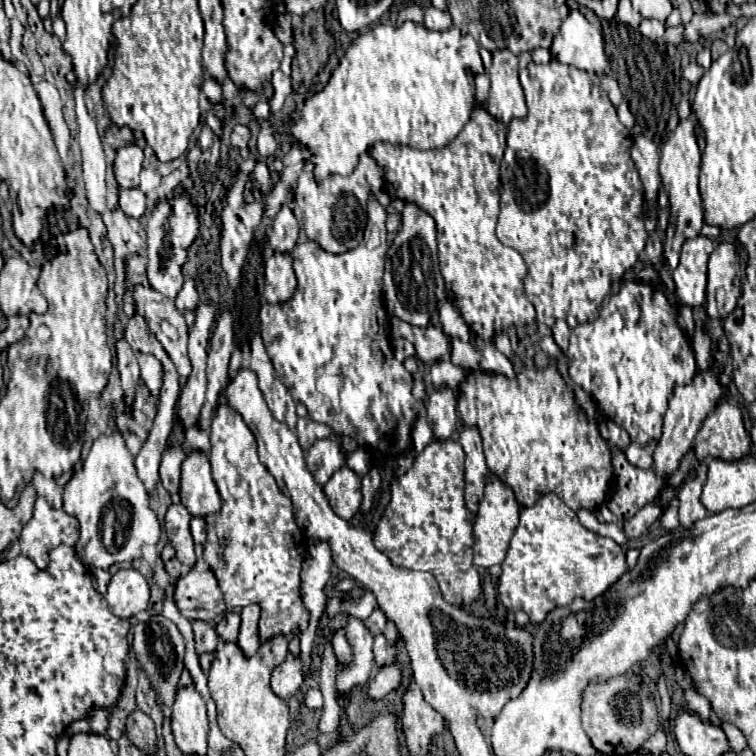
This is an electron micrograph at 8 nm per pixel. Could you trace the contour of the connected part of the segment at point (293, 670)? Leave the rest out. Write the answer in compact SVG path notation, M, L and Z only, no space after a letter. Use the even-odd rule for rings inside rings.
M288 655L288 659L276 667L272 671L272 679L270 679L270 689L280 697L280 699L290 699L300 685L304 683L304 675L302 675L302 663L300 657Z

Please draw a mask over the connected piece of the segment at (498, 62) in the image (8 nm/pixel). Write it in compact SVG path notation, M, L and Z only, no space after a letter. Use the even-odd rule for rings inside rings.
M502 49L494 53L490 81L492 87L488 97L488 111L504 125L508 125L514 117L524 117L526 99L518 81L518 57L512 51Z

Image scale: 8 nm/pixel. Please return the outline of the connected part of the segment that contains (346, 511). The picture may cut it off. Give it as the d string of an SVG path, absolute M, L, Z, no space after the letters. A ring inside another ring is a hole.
M344 465L322 487L332 511L338 517L342 517L344 521L350 521L354 517L354 513L358 511L358 507L360 507L360 501L362 501L360 485L362 485L360 477Z

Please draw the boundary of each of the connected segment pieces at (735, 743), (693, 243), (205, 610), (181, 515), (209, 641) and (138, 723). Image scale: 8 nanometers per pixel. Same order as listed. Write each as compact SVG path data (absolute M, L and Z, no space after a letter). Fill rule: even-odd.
M720 721L720 725L722 725L722 729L724 729L724 733L728 735L728 741L730 741L730 745L732 745L732 749L736 751L736 753L740 753L740 751L744 751L746 749L746 739L744 739L744 735L742 735L742 731L736 727L736 725L732 725L732 723L728 723L728 721Z
M698 235L688 239L680 253L680 265L674 269L676 295L688 307L700 307L706 301L706 265L714 251L714 243Z
M190 569L178 577L174 601L188 621L212 621L226 611L222 591L212 571Z
M184 505L168 507L166 519L164 519L166 537L168 537L170 545L176 549L176 559L182 565L192 567L196 561L196 555L194 555L194 541L188 531L188 523L190 523L190 513L186 511Z
M192 623L194 627L194 639L196 639L196 651L202 653L212 653L216 651L218 645L218 635L210 623Z
M132 711L126 719L126 735L128 739L146 755L154 755L158 751L156 745L156 729L152 719L142 711Z

